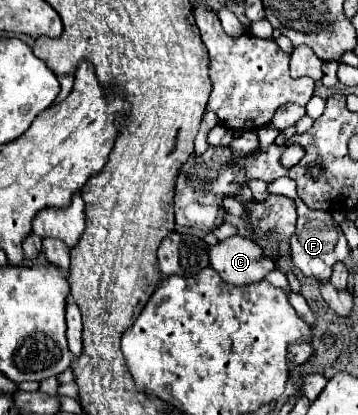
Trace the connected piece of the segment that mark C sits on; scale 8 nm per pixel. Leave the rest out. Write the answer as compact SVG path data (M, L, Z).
M232 236L210 246L210 266L222 280L234 286L258 282L276 268L254 240L242 236Z

